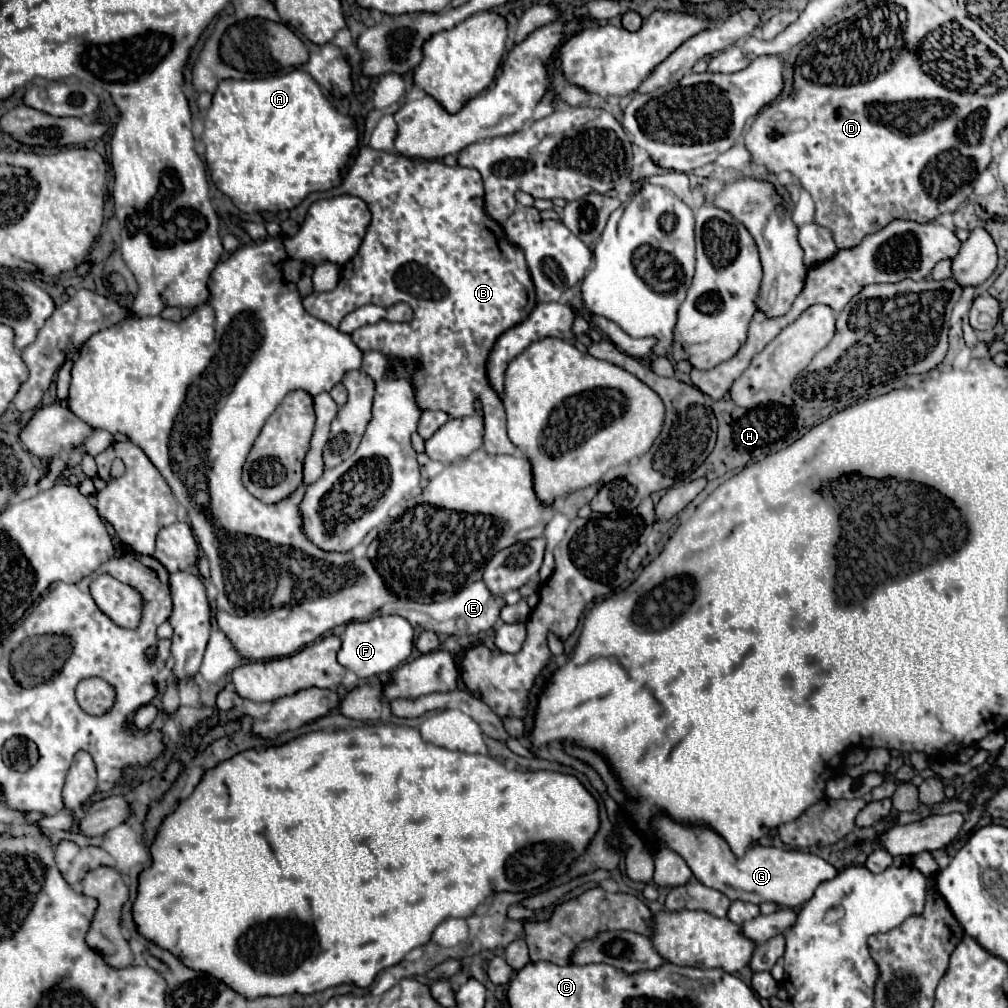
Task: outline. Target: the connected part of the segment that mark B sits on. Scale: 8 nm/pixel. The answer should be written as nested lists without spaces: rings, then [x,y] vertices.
[[[366,146],[360,150],[354,166],[338,188],[310,194],[302,204],[290,210],[290,218],[302,224],[304,214],[314,200],[340,194],[362,198],[370,208],[372,220],[366,228],[366,236],[356,258],[342,266],[338,286],[330,292],[304,298],[304,308],[312,316],[336,328],[350,310],[356,310],[364,304],[390,306],[392,300],[410,304],[414,310],[414,318],[410,322],[380,320],[378,324],[362,326],[360,330],[352,332],[356,346],[364,352],[378,350],[388,356],[388,360],[418,362],[420,368],[414,370],[410,380],[414,386],[414,400],[422,410],[442,410],[450,418],[460,418],[472,416],[474,404],[482,402],[484,428],[490,430],[490,438],[484,438],[482,448],[488,454],[514,454],[516,446],[506,434],[506,414],[502,414],[502,400],[488,384],[486,362],[496,338],[508,328],[526,320],[534,310],[536,290],[522,250],[512,246],[500,224],[496,224],[484,212],[484,186],[478,170],[446,166],[440,160],[410,160],[400,154],[378,152]]]

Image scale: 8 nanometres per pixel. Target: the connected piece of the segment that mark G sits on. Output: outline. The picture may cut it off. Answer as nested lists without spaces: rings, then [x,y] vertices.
[[[656,814],[650,820],[650,826],[654,830],[654,838],[658,844],[664,844],[666,848],[678,852],[704,886],[716,888],[718,892],[726,894],[730,900],[744,900],[754,904],[776,902],[778,906],[794,908],[810,900],[814,890],[822,882],[836,876],[836,868],[816,854],[754,844],[746,850],[742,858],[738,858],[730,850],[728,842],[708,826],[674,822],[666,814]]]

